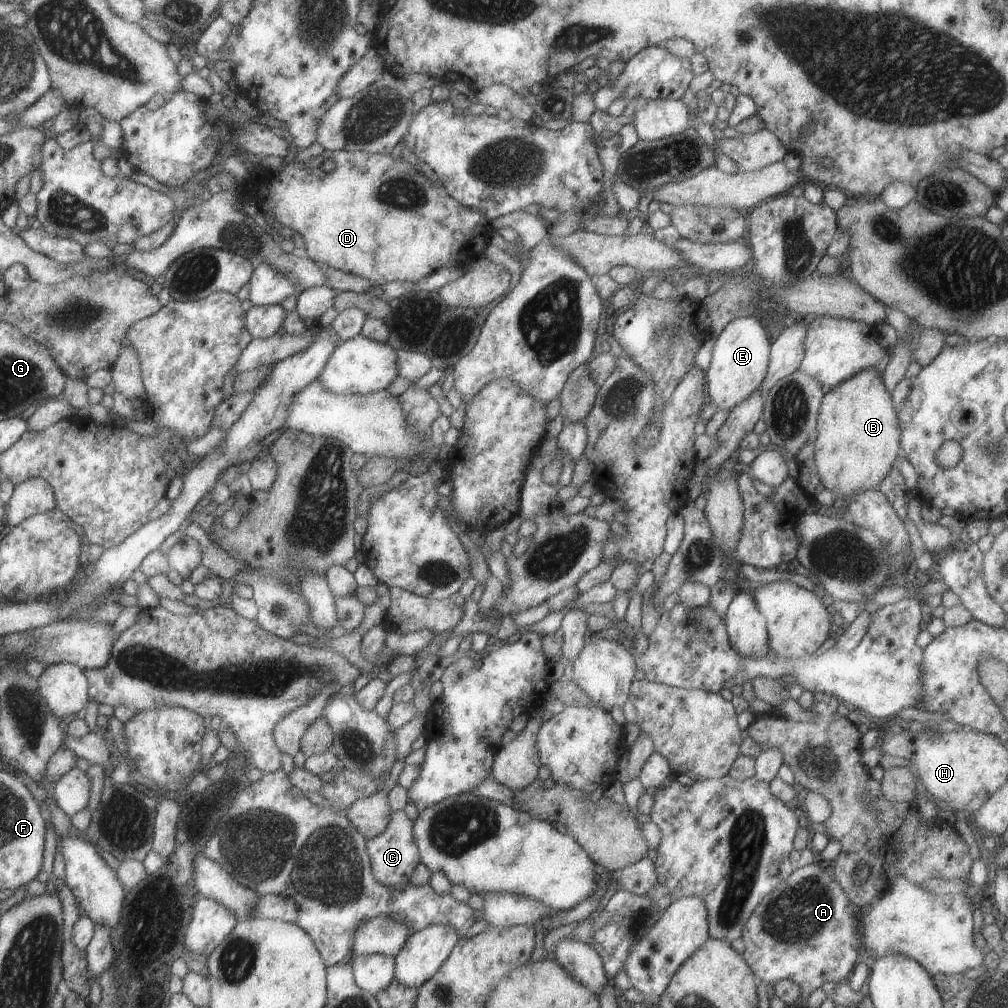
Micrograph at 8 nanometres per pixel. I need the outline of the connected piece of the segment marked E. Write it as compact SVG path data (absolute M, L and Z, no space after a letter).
M754 314L730 320L713 339L710 365L704 372L704 382L708 386L707 399L717 410L728 412L760 388L768 370L770 343Z

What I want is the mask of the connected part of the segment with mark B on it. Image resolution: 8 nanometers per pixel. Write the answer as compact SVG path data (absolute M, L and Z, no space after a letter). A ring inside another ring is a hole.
M876 369L862 370L824 393L818 408L815 434L813 458L816 475L827 490L841 497L850 497L859 491L878 488L883 477L896 465L901 448L898 418L891 407L890 394Z

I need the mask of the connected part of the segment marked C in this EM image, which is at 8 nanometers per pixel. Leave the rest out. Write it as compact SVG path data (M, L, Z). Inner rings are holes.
M403 809L391 811L383 832L365 840L373 878L379 881L379 884L395 890L403 890L405 885L410 882L410 874L413 869L420 862L420 856L412 837L412 820L407 818Z

